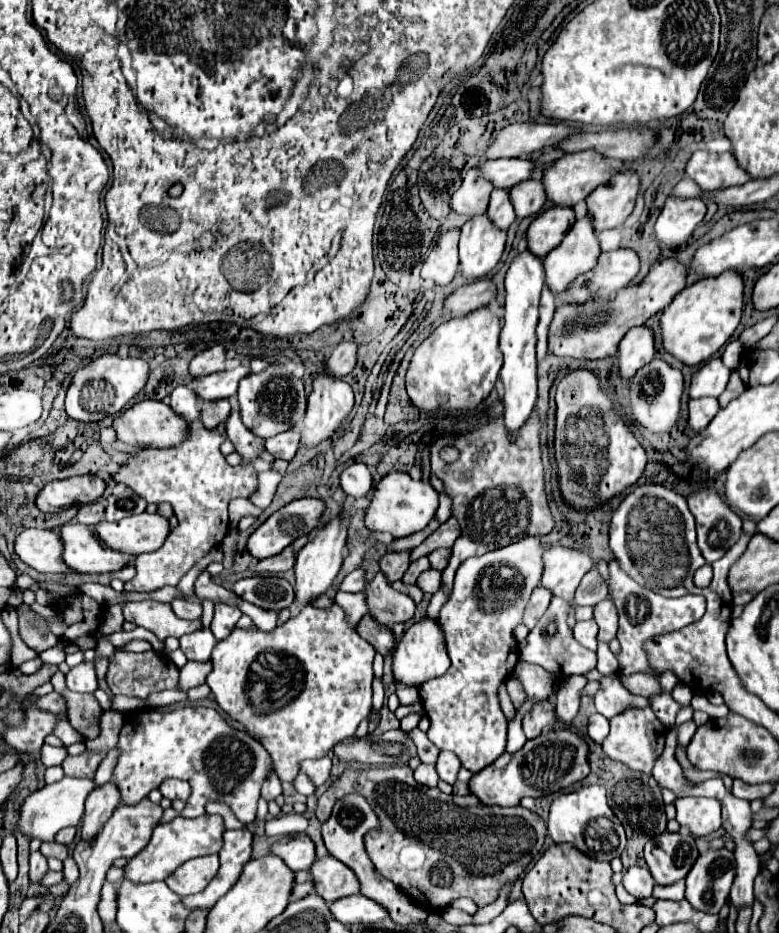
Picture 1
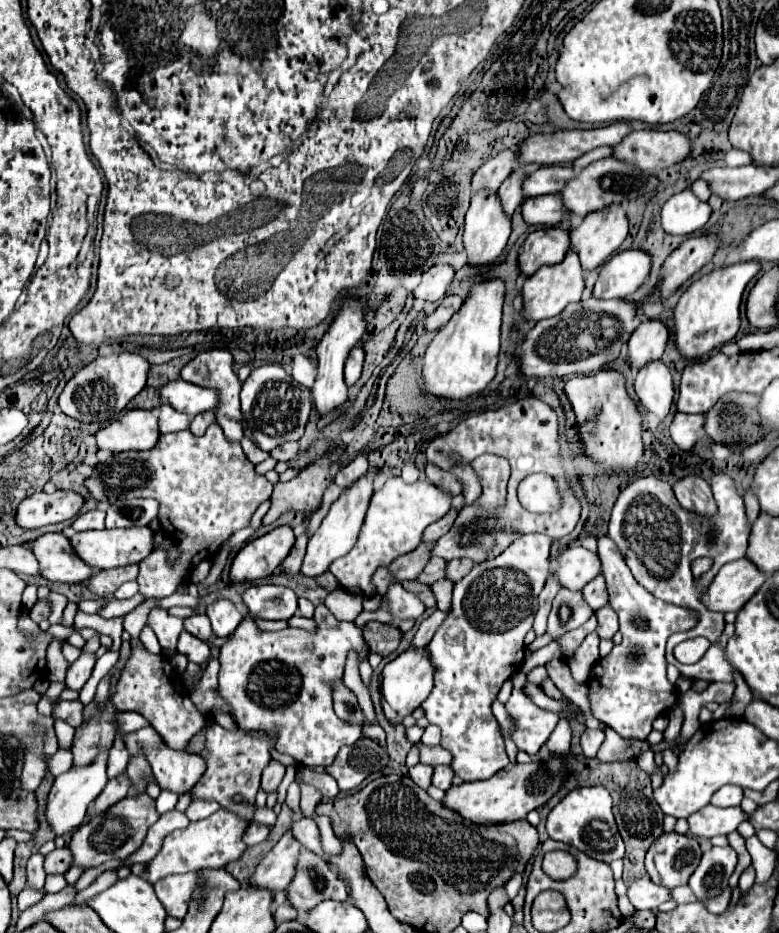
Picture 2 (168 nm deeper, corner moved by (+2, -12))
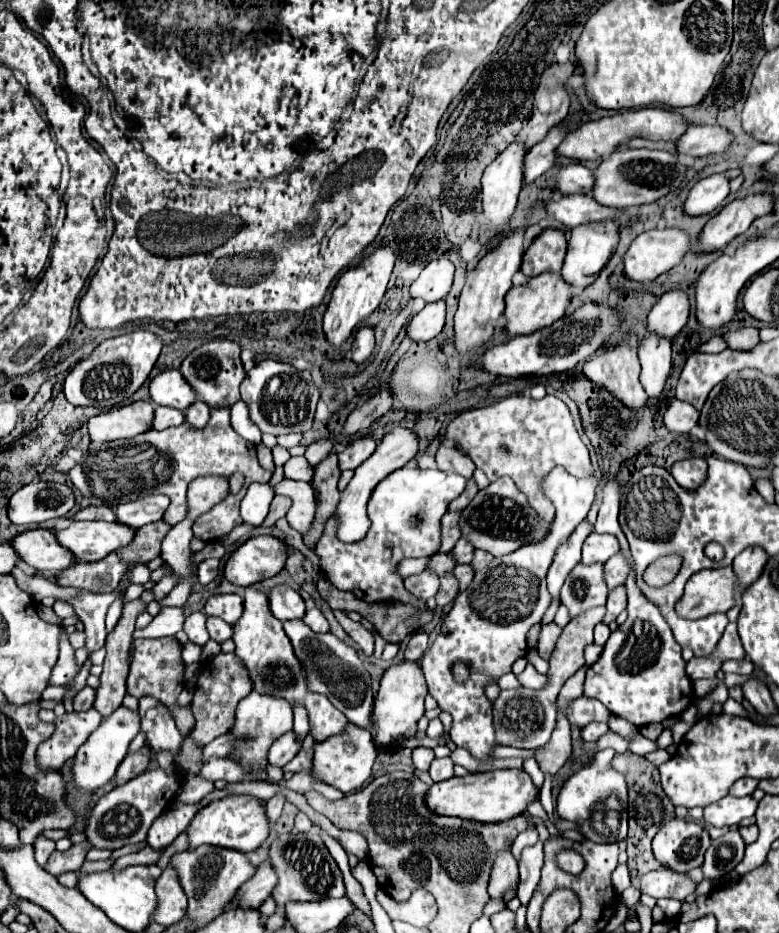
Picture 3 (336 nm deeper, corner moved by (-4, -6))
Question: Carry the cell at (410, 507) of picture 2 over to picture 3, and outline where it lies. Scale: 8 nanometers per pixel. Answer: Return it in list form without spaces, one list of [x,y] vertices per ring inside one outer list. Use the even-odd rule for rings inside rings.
[[[400,468],[382,480],[368,502],[368,518],[372,522],[366,538],[354,544],[342,544],[336,536],[338,520],[330,516],[326,520],[322,538],[318,540],[314,552],[320,558],[322,574],[338,588],[348,590],[356,598],[368,604],[374,602],[400,602],[400,604],[426,604],[412,596],[398,574],[398,564],[404,558],[434,556],[440,546],[440,520],[448,510],[448,504],[462,494],[466,478],[458,474],[446,474],[442,470],[420,470],[420,468]]]

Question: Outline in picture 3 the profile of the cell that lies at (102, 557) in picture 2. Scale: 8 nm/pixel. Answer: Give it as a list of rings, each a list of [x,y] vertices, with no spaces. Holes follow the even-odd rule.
[[[72,522],[68,528],[56,532],[56,540],[70,550],[78,562],[96,562],[106,558],[110,552],[128,546],[134,540],[134,530],[118,522]]]

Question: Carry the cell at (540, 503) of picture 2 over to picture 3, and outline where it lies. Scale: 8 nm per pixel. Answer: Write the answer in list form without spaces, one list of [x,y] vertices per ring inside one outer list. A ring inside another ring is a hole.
[[[556,468],[550,476],[546,476],[544,492],[546,492],[546,497],[552,500],[554,506],[556,506],[556,520],[552,522],[552,528],[550,528],[550,534],[546,536],[546,540],[542,540],[538,544],[522,546],[522,548],[518,548],[516,552],[512,552],[508,556],[496,558],[484,570],[478,570],[474,580],[472,580],[472,584],[464,592],[460,592],[458,598],[454,600],[454,606],[448,612],[448,616],[444,618],[444,624],[442,624],[442,628],[440,628],[432,648],[424,654],[426,656],[426,664],[424,664],[424,658],[420,660],[422,672],[426,674],[428,692],[436,698],[438,706],[442,710],[450,712],[452,718],[454,718],[452,720],[452,730],[450,730],[452,740],[456,742],[456,746],[466,748],[478,760],[490,758],[490,750],[496,746],[494,726],[492,726],[492,702],[486,698],[484,686],[490,684],[490,682],[496,682],[498,676],[508,674],[512,670],[512,664],[518,658],[526,656],[526,650],[528,650],[528,646],[526,646],[526,632],[534,624],[542,622],[542,616],[544,616],[544,612],[548,610],[548,606],[552,602],[552,596],[546,590],[546,572],[548,572],[548,568],[552,564],[554,552],[556,552],[558,544],[562,540],[566,540],[566,536],[570,536],[570,532],[576,528],[576,524],[586,518],[586,514],[588,514],[588,510],[590,510],[590,506],[594,502],[594,488],[596,488],[596,484],[598,484],[598,478],[596,478],[594,470],[586,478],[574,478],[562,468]],[[456,660],[472,664],[470,666],[470,678],[464,684],[458,684],[452,678],[450,666]]]

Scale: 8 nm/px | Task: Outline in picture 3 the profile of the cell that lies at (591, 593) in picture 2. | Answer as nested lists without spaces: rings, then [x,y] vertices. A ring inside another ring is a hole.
[[[622,552],[614,554],[614,556],[606,562],[606,566],[604,566],[604,574],[606,574],[606,584],[608,584],[608,588],[612,590],[612,588],[616,588],[618,584],[624,584],[628,572],[630,572],[630,562],[628,562],[628,558],[626,558]]]

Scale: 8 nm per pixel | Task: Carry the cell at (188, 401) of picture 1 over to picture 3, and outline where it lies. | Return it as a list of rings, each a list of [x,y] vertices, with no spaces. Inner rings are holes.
[[[156,408],[154,410],[154,430],[164,430],[170,426],[178,426],[184,422],[184,412],[178,412],[174,408]]]

